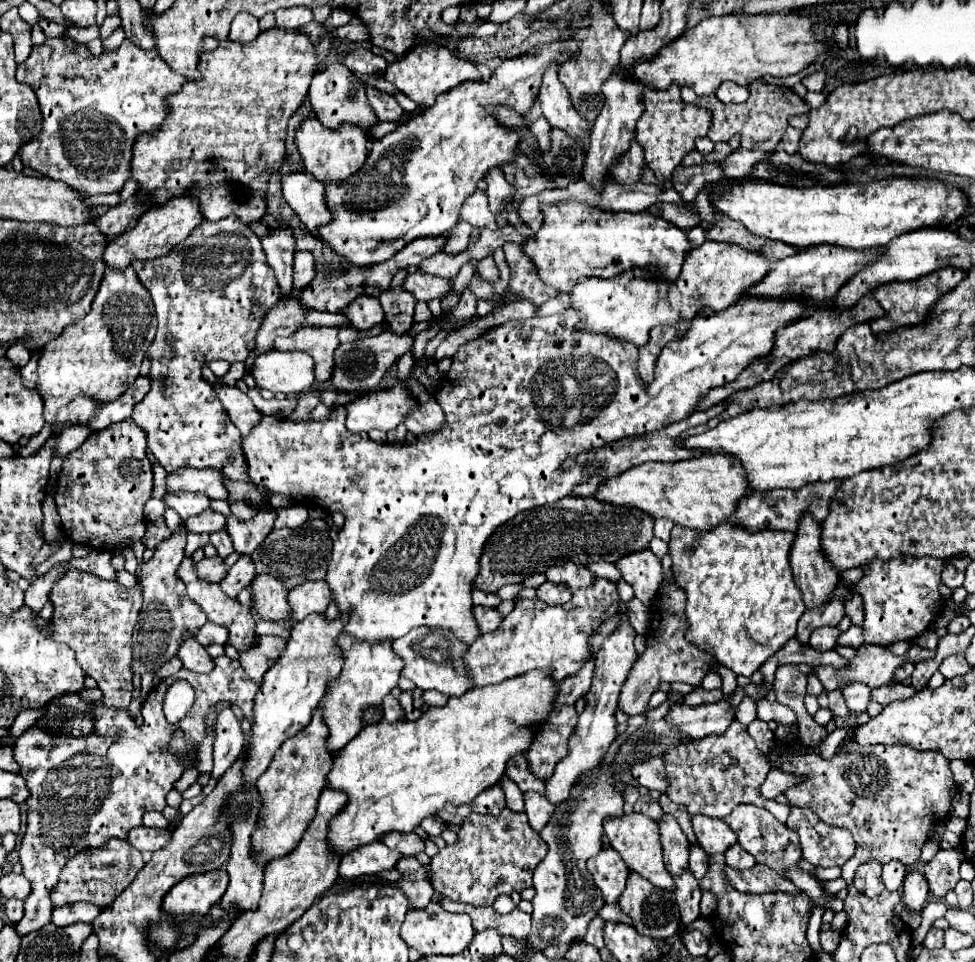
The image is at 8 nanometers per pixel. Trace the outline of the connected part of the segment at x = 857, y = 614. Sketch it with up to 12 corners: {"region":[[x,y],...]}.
{"region":[[857,592],[845,600],[847,616],[861,626],[865,620],[861,596]]}

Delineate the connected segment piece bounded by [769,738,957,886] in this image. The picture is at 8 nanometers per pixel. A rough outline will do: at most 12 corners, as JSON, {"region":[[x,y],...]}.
{"region":[[901,746],[769,762],[805,778],[793,806],[847,828],[869,858],[919,862],[957,794],[949,760]]}

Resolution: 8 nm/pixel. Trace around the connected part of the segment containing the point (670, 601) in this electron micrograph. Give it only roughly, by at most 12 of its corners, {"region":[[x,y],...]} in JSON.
{"region":[[671,580],[651,604],[647,650],[621,688],[627,716],[661,682],[699,686],[717,660],[685,640],[685,594]]}

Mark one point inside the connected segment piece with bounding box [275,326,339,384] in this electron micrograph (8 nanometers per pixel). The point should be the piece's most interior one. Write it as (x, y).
(320, 341)

